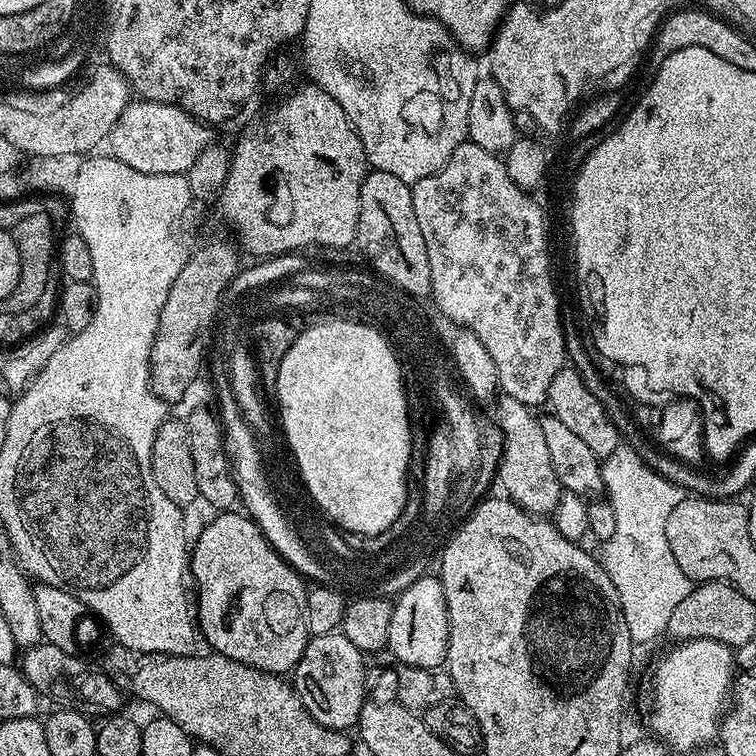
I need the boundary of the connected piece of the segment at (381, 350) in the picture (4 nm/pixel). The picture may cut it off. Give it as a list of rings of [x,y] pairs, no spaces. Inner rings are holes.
[[[328,318],[307,327],[280,360],[274,400],[280,403],[283,439],[314,502],[345,533],[357,532],[360,538],[376,536],[386,531],[406,507],[412,428],[402,402],[404,392],[399,362],[384,335],[352,320]]]

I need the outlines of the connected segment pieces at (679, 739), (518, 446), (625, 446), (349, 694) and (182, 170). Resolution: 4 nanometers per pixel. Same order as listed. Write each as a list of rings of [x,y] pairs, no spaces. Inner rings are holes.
[[[681,640],[661,658],[652,672],[651,735],[668,746],[673,753],[692,752],[711,745],[719,737],[720,721],[730,707],[734,687],[734,652],[717,640]]]
[[[501,395],[495,401],[496,414],[494,420],[504,436],[504,450],[499,461],[498,480],[504,483],[507,499],[513,500],[519,508],[525,508],[533,516],[547,517],[555,512],[560,502],[562,489],[558,482],[558,474],[554,474],[554,462],[550,462],[550,453],[546,447],[546,437],[542,435],[540,416],[529,405],[518,402],[518,398]]]
[[[622,442],[614,454],[603,457],[600,469],[606,500],[614,512],[615,531],[609,540],[603,541],[604,549],[598,552],[598,559],[618,590],[620,609],[632,640],[648,642],[665,635],[678,602],[694,587],[693,581],[682,574],[678,562],[674,562],[670,542],[666,542],[666,518],[682,499],[682,490],[648,466],[628,442]]]
[[[339,630],[309,639],[302,658],[291,673],[290,683],[302,706],[322,726],[352,730],[359,725],[366,703],[364,691],[370,688],[364,660],[365,653],[360,652],[358,646],[354,646],[354,642]]]
[[[136,98],[122,110],[122,118],[118,118],[106,144],[112,147],[111,155],[134,170],[142,170],[142,174],[186,174],[198,154],[213,144],[212,132],[203,120],[194,119],[176,104]]]

